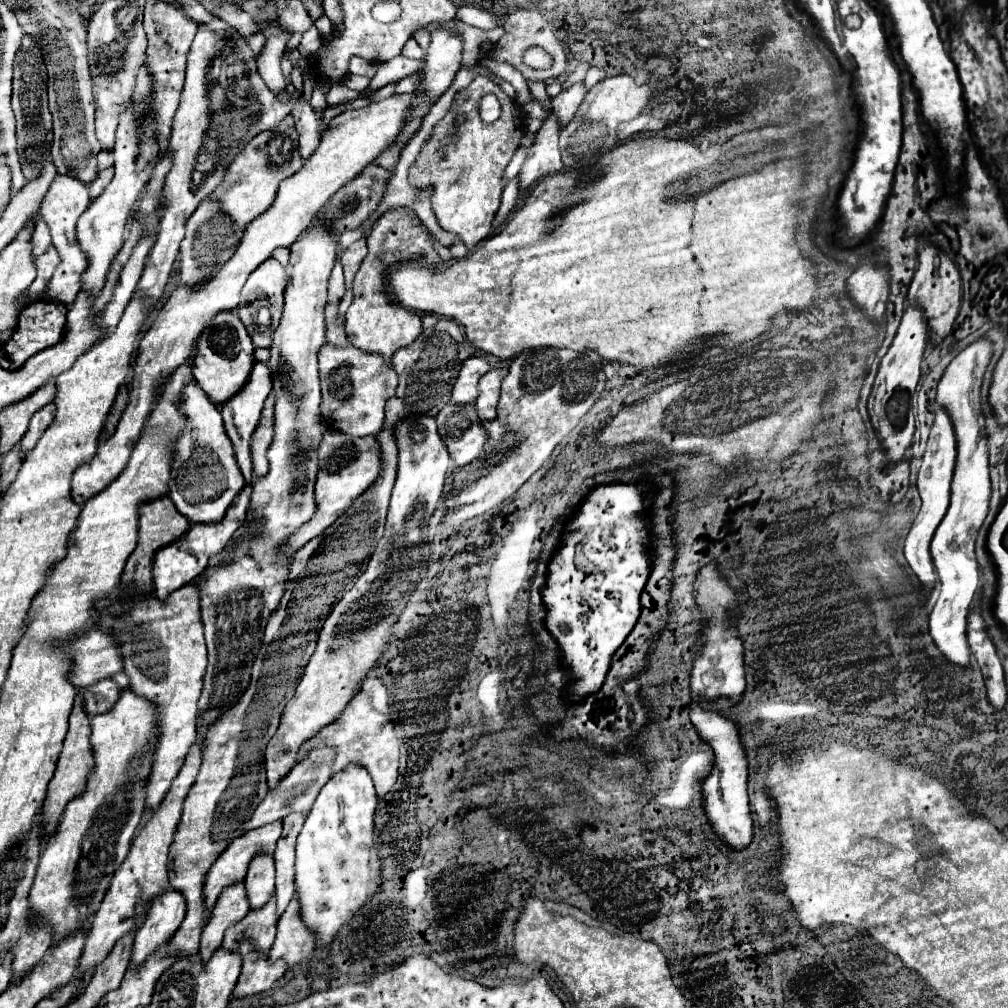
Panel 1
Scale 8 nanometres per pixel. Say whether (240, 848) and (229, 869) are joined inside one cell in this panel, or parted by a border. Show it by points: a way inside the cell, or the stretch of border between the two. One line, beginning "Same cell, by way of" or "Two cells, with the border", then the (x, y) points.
Same cell, by way of (230, 857)

